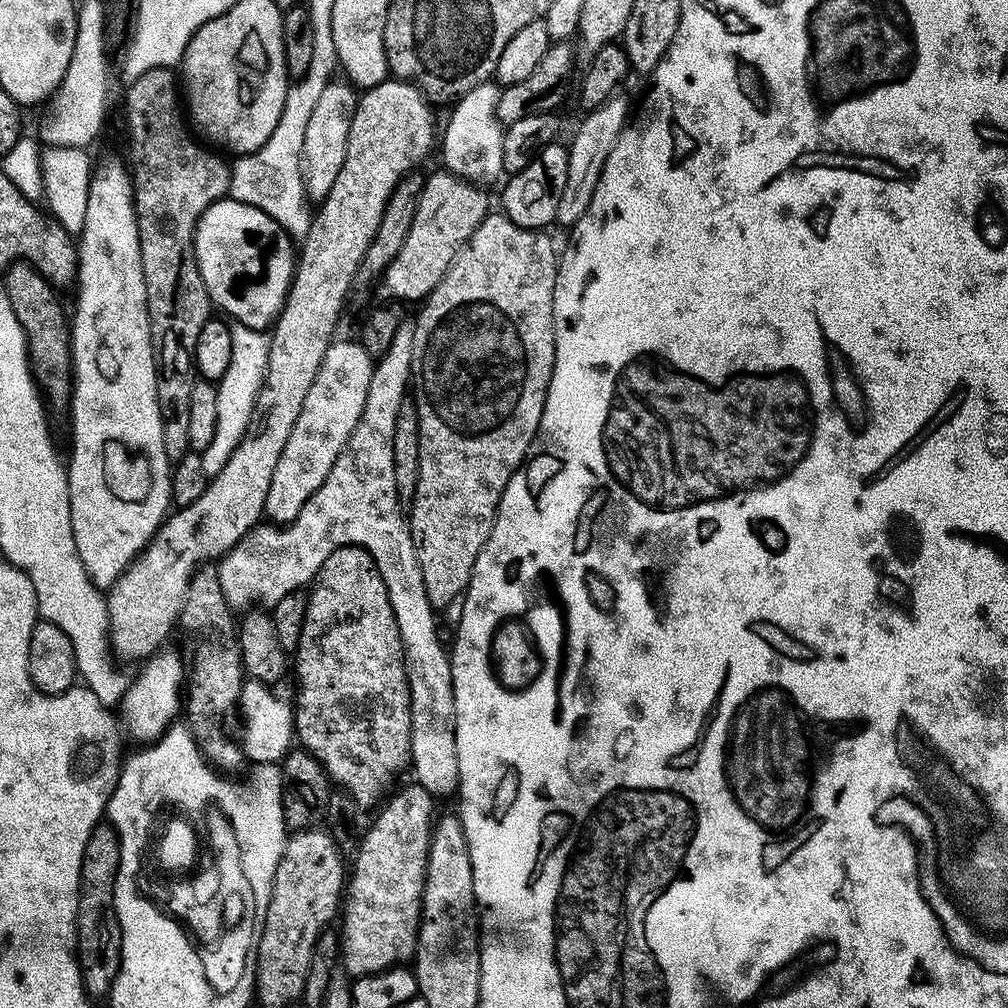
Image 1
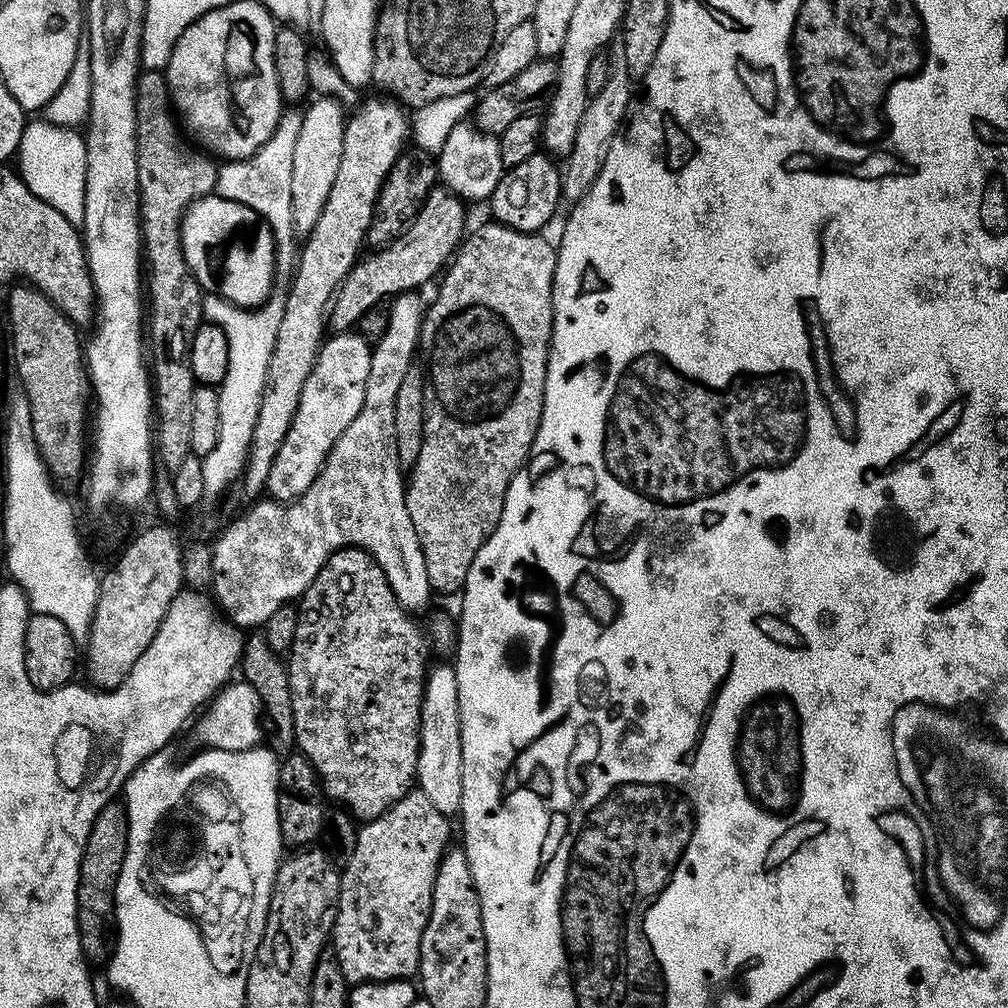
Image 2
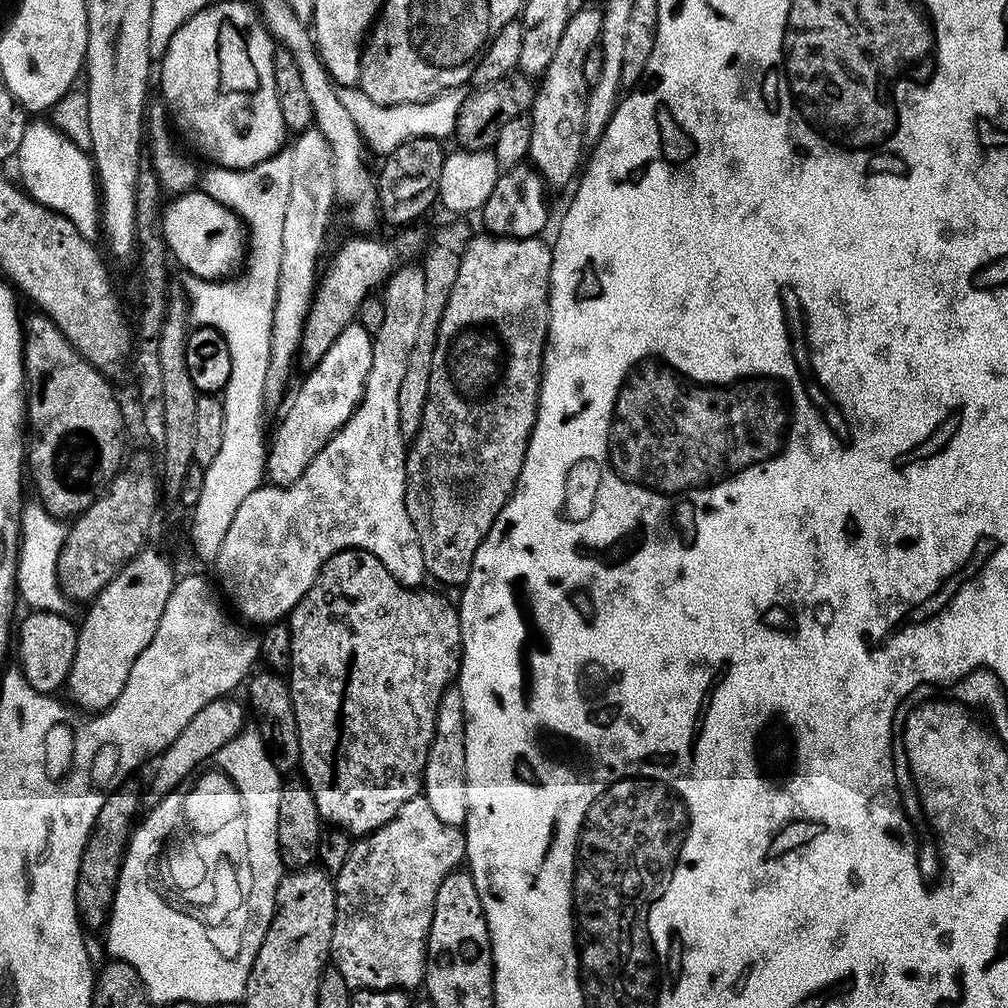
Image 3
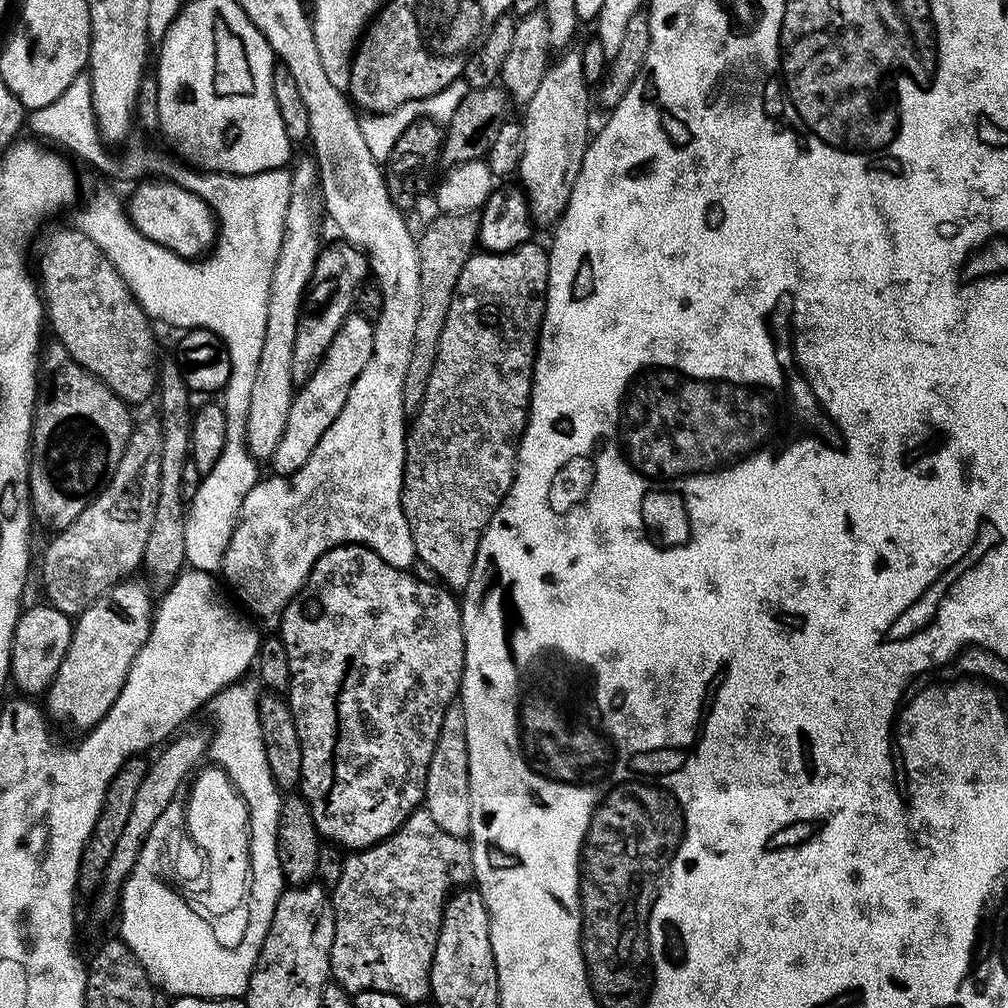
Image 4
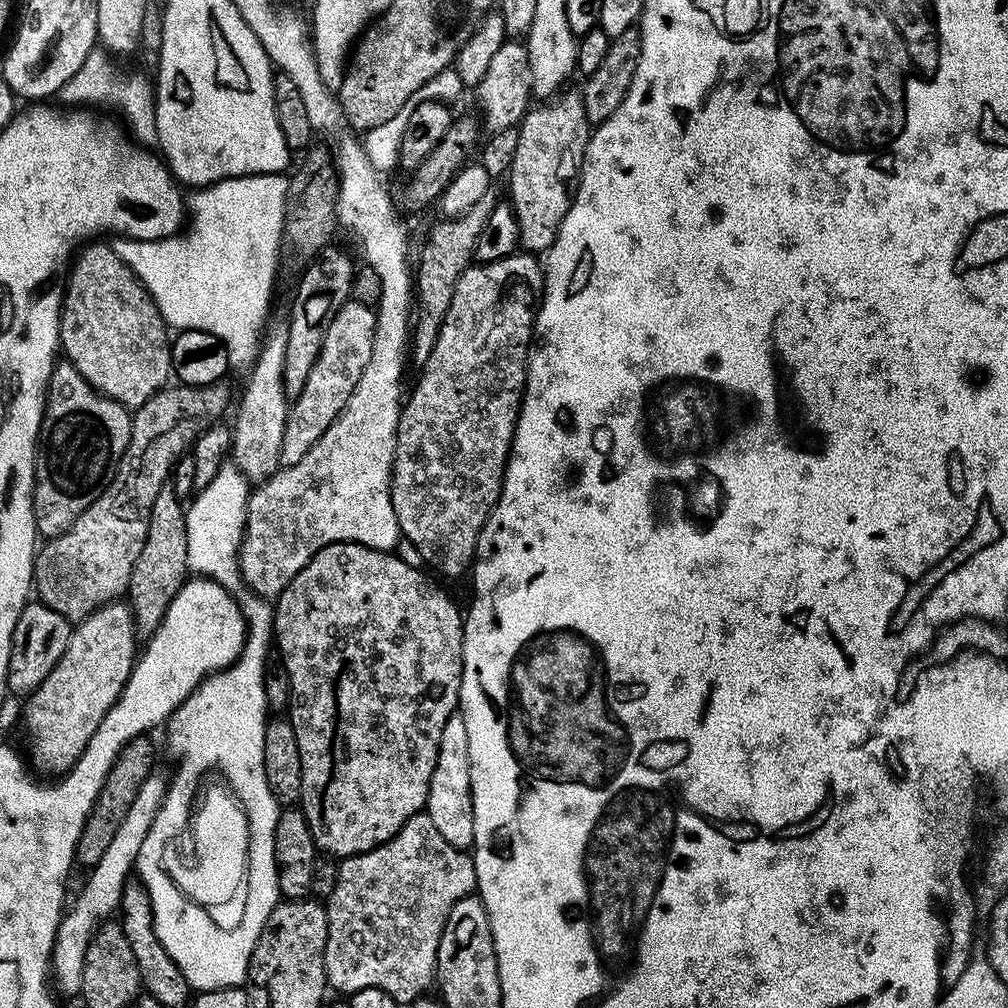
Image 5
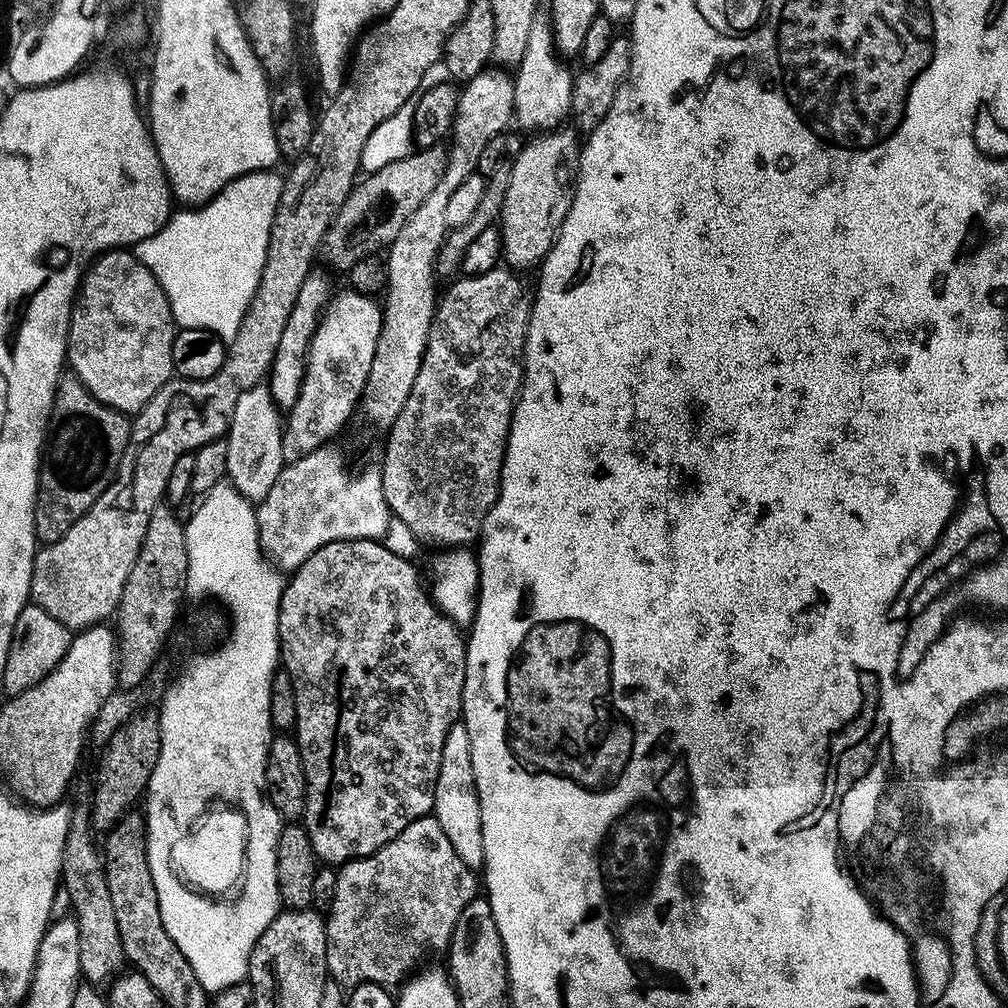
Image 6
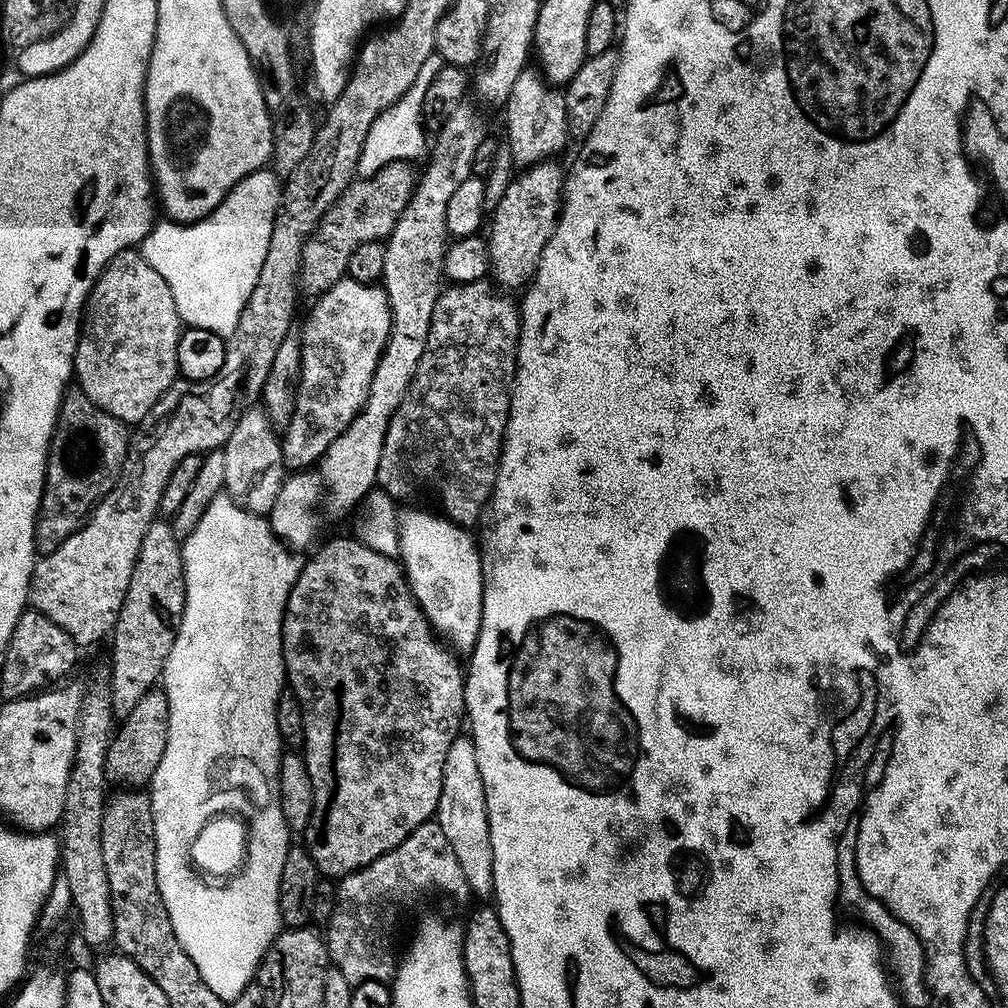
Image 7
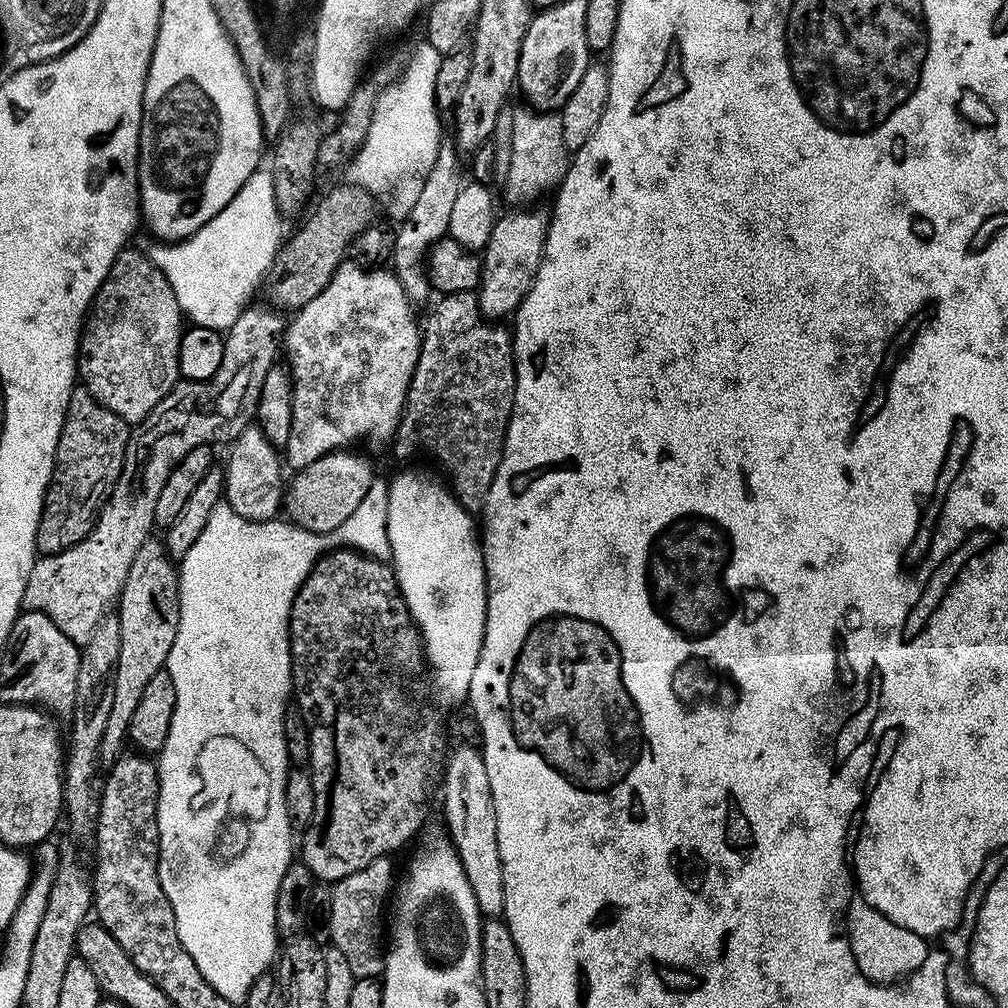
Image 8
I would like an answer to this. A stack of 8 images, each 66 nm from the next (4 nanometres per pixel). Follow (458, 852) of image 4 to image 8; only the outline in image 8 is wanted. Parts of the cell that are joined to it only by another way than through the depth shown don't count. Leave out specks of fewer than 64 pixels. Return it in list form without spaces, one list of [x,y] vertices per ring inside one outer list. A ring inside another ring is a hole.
[[[379,856],[354,874],[331,885],[332,897],[326,910],[326,932],[332,935],[331,947],[342,950],[350,970],[361,976],[379,977],[386,955],[386,905],[394,888],[392,864],[388,856]],[[388,900],[388,901],[387,901]],[[384,903],[385,908],[384,908]],[[385,912],[385,916],[384,916]]]

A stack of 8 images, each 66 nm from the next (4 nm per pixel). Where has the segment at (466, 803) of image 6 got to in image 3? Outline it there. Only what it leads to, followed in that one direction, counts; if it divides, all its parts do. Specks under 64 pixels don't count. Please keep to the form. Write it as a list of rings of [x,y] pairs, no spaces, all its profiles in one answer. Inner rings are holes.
[[[449,686],[442,694],[436,711],[436,733],[428,751],[424,767],[422,794],[430,802],[434,814],[447,824],[463,825],[468,807],[466,806],[466,726],[464,707],[459,687]]]

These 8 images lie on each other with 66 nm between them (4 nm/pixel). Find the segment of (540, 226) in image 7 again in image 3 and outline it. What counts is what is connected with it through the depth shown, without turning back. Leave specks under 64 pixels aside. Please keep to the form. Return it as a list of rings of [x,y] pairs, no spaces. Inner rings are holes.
[[[577,7],[573,11],[566,22],[566,30],[562,30],[558,50],[554,53],[550,66],[546,66],[536,90],[536,97],[530,109],[532,129],[528,160],[531,167],[540,173],[549,189],[564,188],[568,183],[571,185],[577,179],[586,156],[584,127],[586,98],[590,87],[586,82],[586,54],[590,54],[590,50],[599,45],[603,18],[604,13],[599,7]]]

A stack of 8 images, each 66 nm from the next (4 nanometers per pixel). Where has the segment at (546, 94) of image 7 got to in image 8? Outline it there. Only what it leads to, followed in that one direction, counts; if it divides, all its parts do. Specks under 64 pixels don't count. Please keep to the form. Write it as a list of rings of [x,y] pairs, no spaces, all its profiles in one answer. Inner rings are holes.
[[[531,106],[514,111],[514,139],[510,174],[502,182],[504,196],[512,206],[528,206],[543,192],[551,193],[564,180],[570,163],[570,149],[562,138],[562,122],[555,111],[542,112]]]

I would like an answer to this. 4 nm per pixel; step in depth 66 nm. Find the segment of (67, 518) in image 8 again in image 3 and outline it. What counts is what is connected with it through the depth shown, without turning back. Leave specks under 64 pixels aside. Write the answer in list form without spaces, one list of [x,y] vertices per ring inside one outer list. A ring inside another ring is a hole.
[[[33,311],[33,316],[25,315],[22,320],[24,329],[24,383],[26,385],[26,428],[30,433],[30,439],[26,444],[26,468],[30,473],[30,484],[36,487],[39,503],[43,504],[48,513],[57,518],[75,518],[81,512],[85,512],[96,497],[101,495],[112,483],[113,476],[121,471],[124,458],[124,412],[120,409],[120,402],[116,398],[116,392],[112,389],[112,384],[105,373],[100,372],[86,358],[82,358],[82,354],[78,354],[78,350],[74,350],[74,346],[66,338],[66,334],[62,334],[62,330],[58,330],[58,326],[54,326],[54,322],[45,316],[43,312]]]

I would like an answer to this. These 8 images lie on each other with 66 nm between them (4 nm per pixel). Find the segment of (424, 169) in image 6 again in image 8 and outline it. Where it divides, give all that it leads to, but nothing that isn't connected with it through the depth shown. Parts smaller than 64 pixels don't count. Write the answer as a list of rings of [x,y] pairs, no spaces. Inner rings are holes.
[[[343,183],[330,189],[328,196],[321,198],[320,205],[312,213],[307,213],[308,221],[285,244],[283,241],[279,245],[272,267],[266,273],[268,292],[276,299],[274,304],[277,309],[298,310],[313,300],[328,285],[340,265],[345,263],[352,240],[377,219],[377,197],[362,186]]]

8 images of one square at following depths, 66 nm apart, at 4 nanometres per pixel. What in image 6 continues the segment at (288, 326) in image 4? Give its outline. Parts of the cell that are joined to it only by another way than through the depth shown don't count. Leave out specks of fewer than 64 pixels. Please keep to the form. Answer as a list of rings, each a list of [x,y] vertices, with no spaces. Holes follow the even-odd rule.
[[[267,383],[256,384],[234,406],[232,421],[226,433],[226,476],[230,483],[247,500],[259,502],[270,494],[270,486],[278,479],[278,474],[286,463],[282,454],[282,412],[277,408]]]

